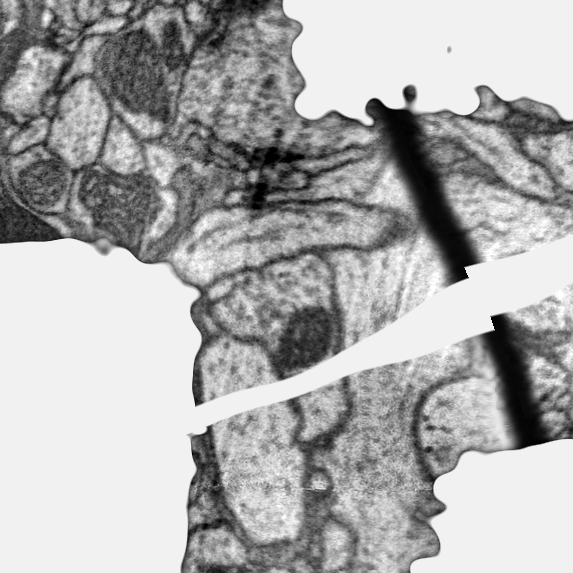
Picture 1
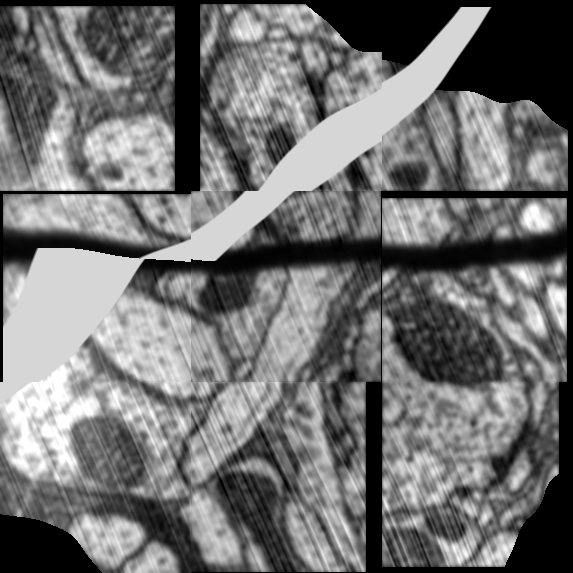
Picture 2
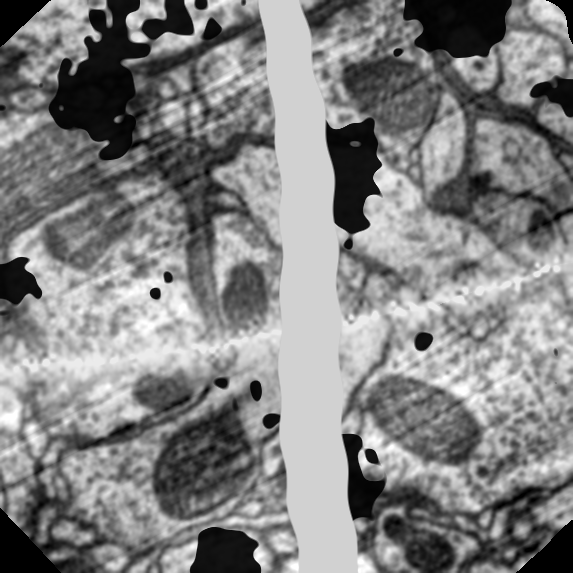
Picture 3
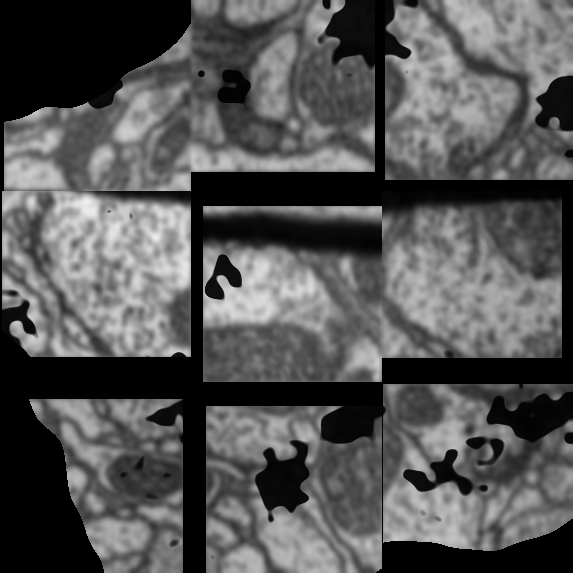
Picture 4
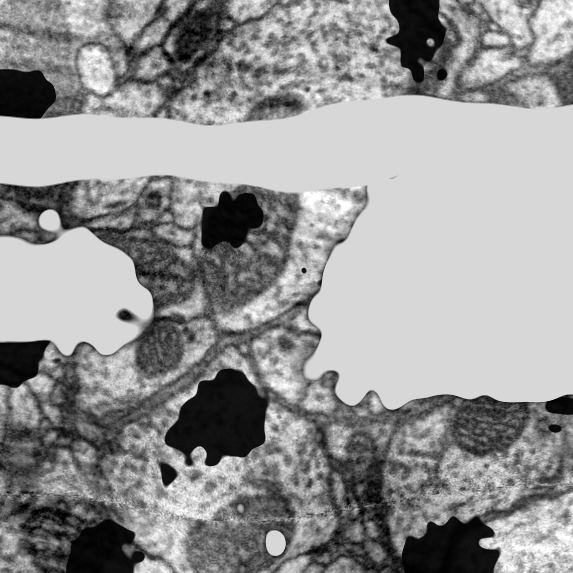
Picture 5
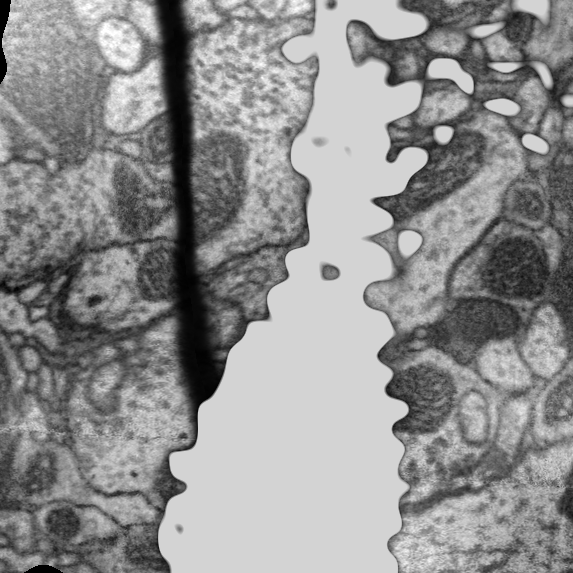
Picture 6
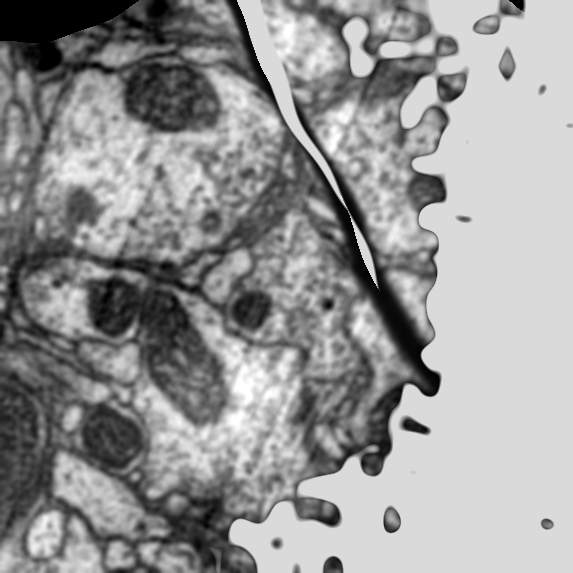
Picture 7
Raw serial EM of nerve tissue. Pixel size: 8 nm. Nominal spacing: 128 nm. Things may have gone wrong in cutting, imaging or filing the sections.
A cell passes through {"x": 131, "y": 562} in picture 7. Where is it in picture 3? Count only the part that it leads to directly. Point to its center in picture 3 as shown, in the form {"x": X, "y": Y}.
{"x": 285, "y": 543}

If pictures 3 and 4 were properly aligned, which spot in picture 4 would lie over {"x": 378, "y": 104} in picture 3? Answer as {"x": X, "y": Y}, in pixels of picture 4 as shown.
{"x": 355, "y": 93}

